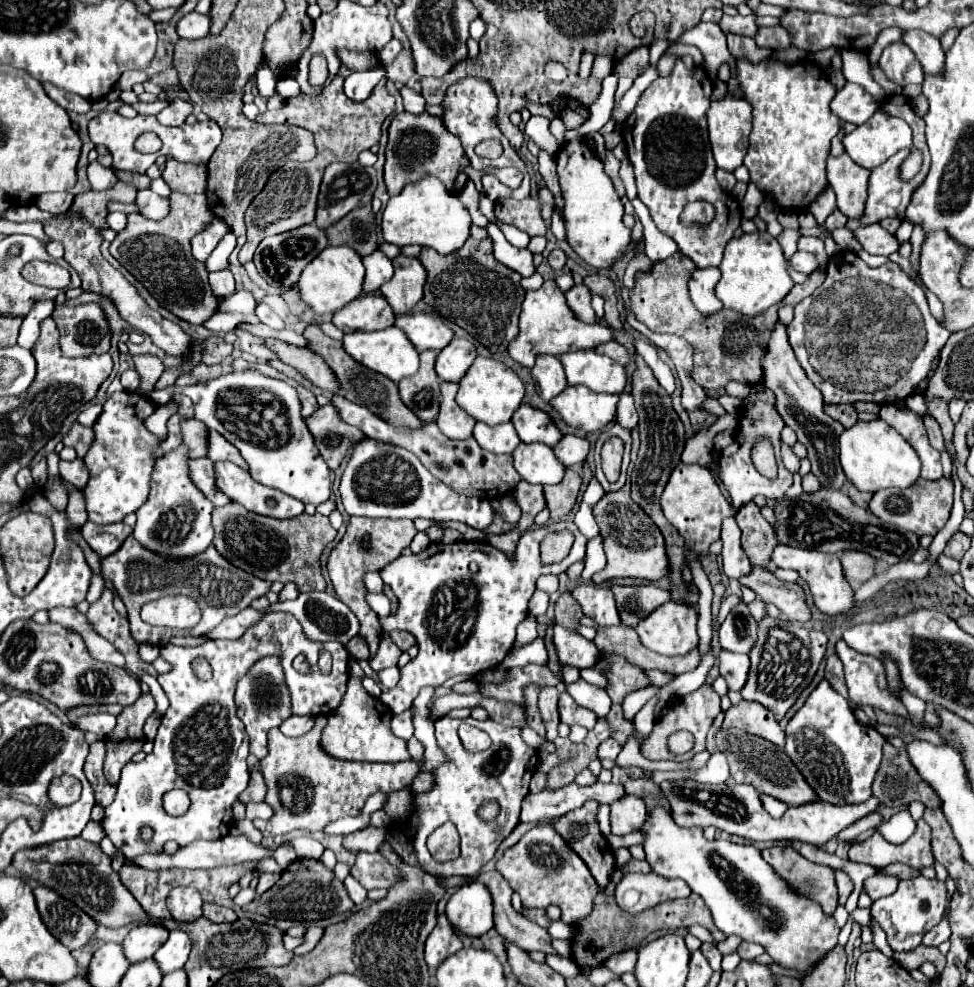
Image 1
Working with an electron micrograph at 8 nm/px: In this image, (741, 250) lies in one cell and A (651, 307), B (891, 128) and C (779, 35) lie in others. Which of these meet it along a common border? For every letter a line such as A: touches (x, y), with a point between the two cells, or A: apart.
A: touches (749, 315)
B: apart
C: apart

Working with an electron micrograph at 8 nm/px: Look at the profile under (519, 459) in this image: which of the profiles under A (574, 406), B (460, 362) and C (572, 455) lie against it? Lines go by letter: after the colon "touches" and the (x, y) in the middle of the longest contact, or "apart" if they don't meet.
A: apart
B: apart
C: touches (556, 458)

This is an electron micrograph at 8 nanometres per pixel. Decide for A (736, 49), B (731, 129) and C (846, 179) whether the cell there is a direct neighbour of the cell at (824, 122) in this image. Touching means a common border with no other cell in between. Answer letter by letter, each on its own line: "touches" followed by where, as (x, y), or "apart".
A: touches (753, 61)
B: touches (751, 126)
C: touches (825, 170)

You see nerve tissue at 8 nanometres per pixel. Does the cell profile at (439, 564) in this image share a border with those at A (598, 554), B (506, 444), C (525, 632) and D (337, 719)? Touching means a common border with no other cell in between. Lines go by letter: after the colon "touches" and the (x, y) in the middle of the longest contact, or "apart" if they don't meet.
A: touches (585, 550)
B: apart
C: touches (516, 628)
D: touches (386, 706)

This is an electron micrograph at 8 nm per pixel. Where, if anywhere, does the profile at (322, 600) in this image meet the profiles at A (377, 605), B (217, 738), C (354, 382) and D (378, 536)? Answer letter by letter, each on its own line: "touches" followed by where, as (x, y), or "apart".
A: apart
B: touches (302, 628)
C: apart
D: touches (350, 611)

